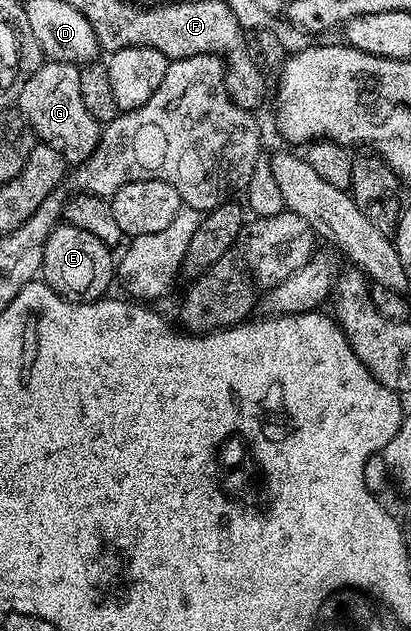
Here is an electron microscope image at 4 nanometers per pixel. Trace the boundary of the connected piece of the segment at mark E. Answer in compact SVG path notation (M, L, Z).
M63 222L56 225L56 228L51 234L46 238L44 243L44 266L42 269L42 280L43 283L50 285L60 296L65 298L71 298L76 302L95 302L105 295L104 292L107 290L111 284L114 284L114 252L112 256L113 249L109 245L102 242L102 238L94 238L94 234L86 234L86 230L78 230L78 226L70 226Z

